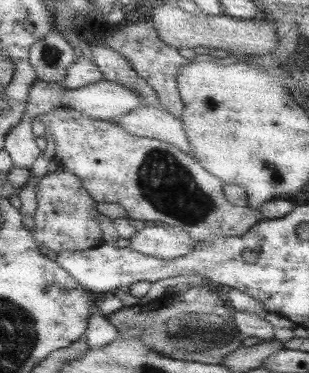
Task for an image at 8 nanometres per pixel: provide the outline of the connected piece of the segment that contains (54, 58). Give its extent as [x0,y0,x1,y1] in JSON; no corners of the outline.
[28,28,77,83]

